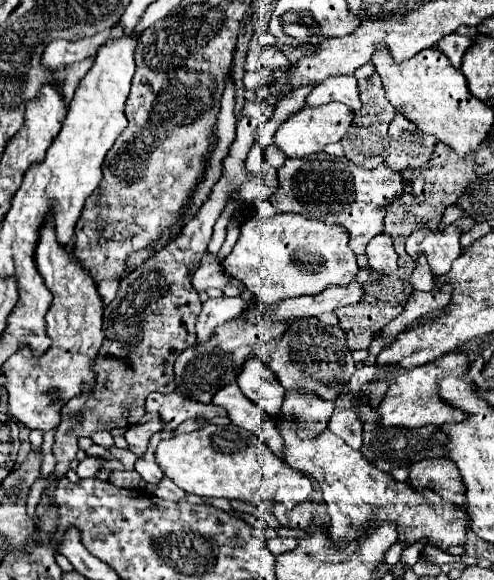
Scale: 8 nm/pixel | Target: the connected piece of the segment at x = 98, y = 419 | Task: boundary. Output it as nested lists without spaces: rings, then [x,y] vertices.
[[[246,101],[242,119],[236,123],[236,141],[230,147],[228,157],[224,159],[222,179],[214,185],[210,199],[180,231],[178,237],[174,237],[166,247],[152,253],[130,275],[122,277],[118,295],[104,307],[104,345],[98,353],[98,385],[94,385],[94,397],[90,397],[90,401],[70,401],[74,409],[78,409],[78,405],[94,405],[94,409],[90,409],[90,417],[86,417],[86,421],[62,421],[62,425],[58,425],[54,433],[56,441],[52,447],[52,453],[56,457],[52,485],[66,477],[70,463],[76,459],[80,437],[90,437],[94,431],[112,431],[116,427],[130,427],[140,423],[140,417],[146,413],[144,403],[150,393],[172,393],[176,389],[174,361],[184,349],[196,343],[194,327],[202,309],[202,301],[192,287],[192,275],[206,255],[212,227],[224,211],[226,197],[234,189],[240,189],[240,185],[248,177],[244,159],[254,145],[254,131],[267,123],[267,120],[259,119],[262,109],[266,107]]]

